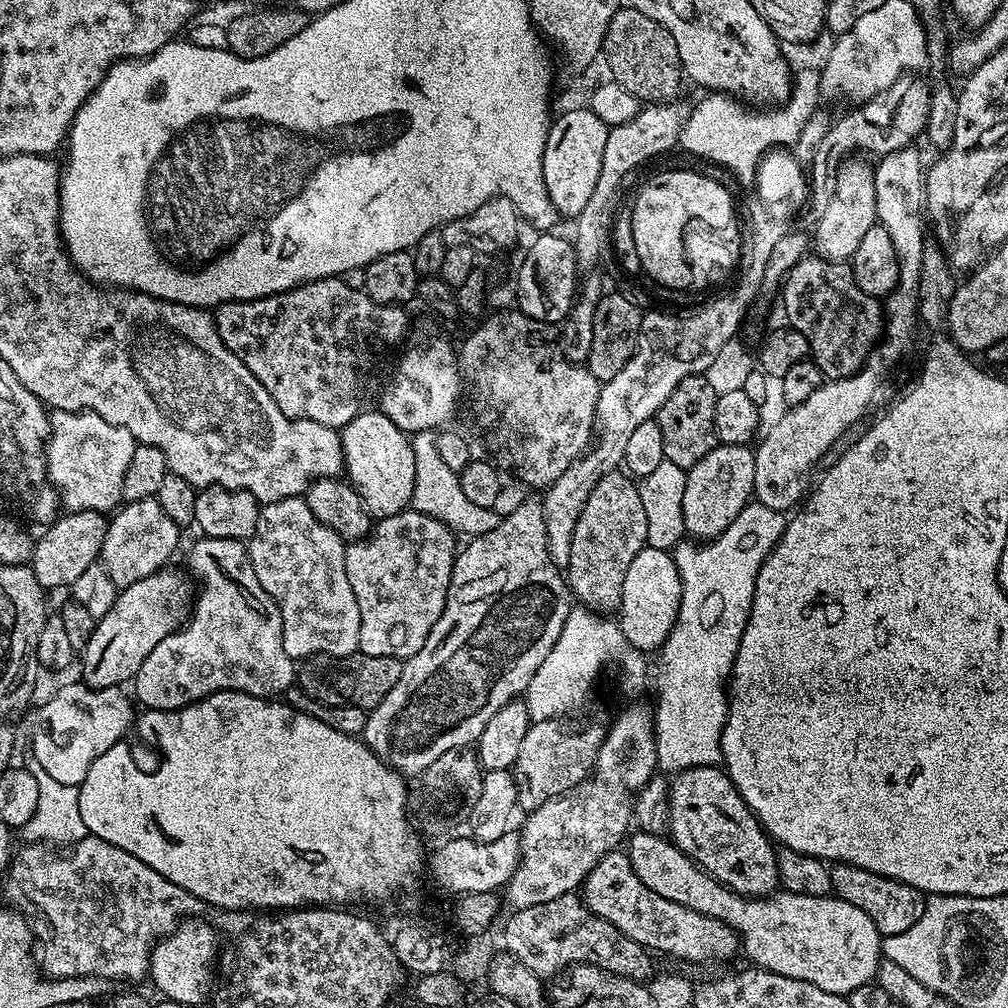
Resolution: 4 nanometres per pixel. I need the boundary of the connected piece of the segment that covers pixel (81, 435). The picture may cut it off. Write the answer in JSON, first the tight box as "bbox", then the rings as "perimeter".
{"bbox":[44,411,136,513],"perimeter":[[[53,411],[48,417],[48,442],[44,450],[44,464],[48,468],[47,480],[56,487],[61,505],[70,512],[94,510],[111,513],[121,503],[122,478],[126,478],[126,466],[130,466],[130,457],[134,455],[136,445],[130,430],[114,426],[98,414]]]}

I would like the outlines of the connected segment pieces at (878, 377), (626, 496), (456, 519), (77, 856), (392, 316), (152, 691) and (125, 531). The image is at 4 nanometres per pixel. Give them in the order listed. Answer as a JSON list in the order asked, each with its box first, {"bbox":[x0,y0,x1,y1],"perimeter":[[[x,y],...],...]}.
[{"bbox":[754,147,926,509],"perimeter":[[[915,147],[899,148],[897,152],[888,152],[881,157],[875,165],[876,174],[876,219],[886,230],[890,242],[896,251],[896,261],[900,264],[900,277],[894,289],[883,305],[886,317],[886,335],[880,343],[872,349],[868,361],[860,371],[853,376],[841,380],[828,380],[821,388],[814,390],[806,402],[791,405],[785,416],[780,416],[772,424],[768,433],[765,431],[755,445],[754,458],[754,496],[757,501],[771,508],[783,509],[784,491],[795,482],[799,476],[804,476],[871,408],[880,404],[884,396],[884,387],[892,376],[892,371],[904,360],[904,355],[912,348],[916,340],[916,324],[918,328],[918,313],[920,311],[920,271],[922,270],[922,254],[926,237],[924,237],[924,224],[926,228],[926,201],[924,199],[924,182],[926,179],[926,164],[920,161],[920,156],[915,152]]]},{"bbox":[566,470,647,614],"perimeter":[[[620,470],[606,474],[598,482],[598,486],[590,490],[590,498],[586,498],[582,514],[578,514],[578,526],[574,526],[570,542],[570,562],[566,569],[566,579],[573,597],[583,607],[591,608],[597,614],[615,613],[620,607],[626,570],[647,543],[646,509],[642,507],[642,494],[637,481]]]},{"bbox":[410,431,502,538],"perimeter":[[[431,431],[418,432],[411,437],[411,442],[414,450],[414,494],[410,505],[411,511],[440,520],[447,528],[451,528],[453,533],[465,532],[465,537],[468,538],[494,530],[494,526],[498,526],[502,519],[501,513],[496,508],[483,508],[469,502],[462,491],[459,475],[450,470],[438,455],[436,436]]]},{"bbox":[6,835,206,982],"perimeter":[[[87,835],[84,840],[76,842],[67,850],[57,851],[60,852],[57,856],[52,853],[55,851],[49,850],[44,846],[26,846],[23,848],[22,852],[17,851],[15,853],[14,859],[6,872],[6,875],[8,875],[7,903],[12,906],[20,906],[20,903],[25,900],[29,904],[29,908],[26,908],[27,915],[33,921],[40,920],[41,928],[38,928],[38,944],[39,947],[41,944],[44,949],[41,952],[39,949],[38,952],[38,968],[43,975],[53,980],[65,980],[75,976],[101,976],[113,982],[119,982],[119,980],[140,980],[142,978],[144,980],[149,975],[153,945],[157,941],[162,941],[165,937],[171,935],[177,925],[185,918],[199,917],[202,913],[200,911],[205,911],[206,906],[194,894],[182,890],[182,886],[174,886],[174,882],[170,882],[170,878],[162,878],[162,874],[158,874],[158,870],[154,870],[150,866],[146,866],[146,862],[134,858],[134,854],[126,854],[126,850],[122,850],[118,846],[114,846],[97,836]]]},{"bbox":[214,276,409,430],"perimeter":[[[327,276],[324,280],[298,284],[277,296],[228,300],[215,309],[214,319],[224,345],[244,363],[254,378],[258,378],[258,382],[262,382],[266,394],[274,398],[284,416],[292,420],[322,422],[327,428],[343,430],[362,411],[360,399],[364,396],[364,387],[371,382],[372,371],[379,366],[380,359],[409,335],[408,316],[404,311],[398,304],[374,302],[367,292],[350,289],[340,278]]]},{"bbox":[134,536,297,712],"perimeter":[[[213,536],[199,539],[193,542],[188,552],[187,571],[200,579],[190,615],[183,626],[162,638],[162,642],[150,650],[150,658],[142,662],[134,678],[135,699],[140,699],[145,709],[154,712],[176,712],[187,704],[196,704],[213,696],[215,692],[245,692],[251,696],[276,698],[293,687],[296,679],[297,665],[286,654],[286,646],[282,646],[280,611],[266,590],[262,590],[262,582],[258,582],[258,574],[254,574],[245,541]]]},{"bbox":[99,499,181,589],"perimeter":[[[156,499],[130,501],[109,519],[99,563],[104,565],[106,574],[110,574],[116,589],[134,586],[134,582],[150,578],[150,574],[160,571],[171,561],[168,559],[180,544],[180,532],[181,525],[168,517]]]}]

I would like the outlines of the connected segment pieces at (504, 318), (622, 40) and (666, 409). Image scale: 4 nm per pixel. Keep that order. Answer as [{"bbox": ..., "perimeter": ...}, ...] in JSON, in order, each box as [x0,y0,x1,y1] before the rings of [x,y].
[{"bbox":[458,310,601,489],"perimeter":[[[518,310],[512,312],[496,312],[489,320],[481,319],[476,329],[469,334],[464,340],[464,345],[458,348],[458,367],[463,383],[466,385],[466,392],[472,395],[472,416],[476,419],[476,424],[480,427],[480,432],[484,435],[484,444],[489,448],[491,459],[494,461],[501,473],[508,474],[513,472],[518,479],[524,484],[529,484],[532,488],[547,489],[548,485],[555,482],[560,475],[579,456],[584,455],[588,451],[594,440],[594,429],[596,427],[596,407],[598,406],[598,398],[600,397],[601,381],[594,378],[594,374],[584,364],[574,364],[560,353],[559,347],[555,343],[548,341],[545,325],[539,324],[534,318],[530,318],[526,314],[522,314]]]},{"bbox":[602,6,684,104],"perimeter":[[[621,6],[604,35],[602,60],[608,63],[611,79],[644,104],[671,103],[684,80],[674,36],[661,23],[631,6]]]},{"bbox":[654,374,718,470],"perimeter":[[[704,374],[682,378],[674,394],[670,394],[666,402],[662,402],[654,417],[658,430],[662,430],[664,459],[685,470],[694,467],[696,462],[701,462],[718,445],[714,430],[714,406],[718,388],[708,378]]]}]

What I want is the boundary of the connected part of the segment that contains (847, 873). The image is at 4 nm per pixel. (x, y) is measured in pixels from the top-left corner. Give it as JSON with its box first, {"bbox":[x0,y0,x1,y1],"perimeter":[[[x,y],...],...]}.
{"bbox":[831,864,926,936],"perimeter":[[[836,864],[831,874],[832,892],[839,899],[850,902],[850,906],[858,906],[858,910],[865,912],[884,936],[902,934],[902,930],[910,930],[910,926],[922,918],[926,896],[914,886],[906,886],[901,880],[891,880],[853,864]]]}

